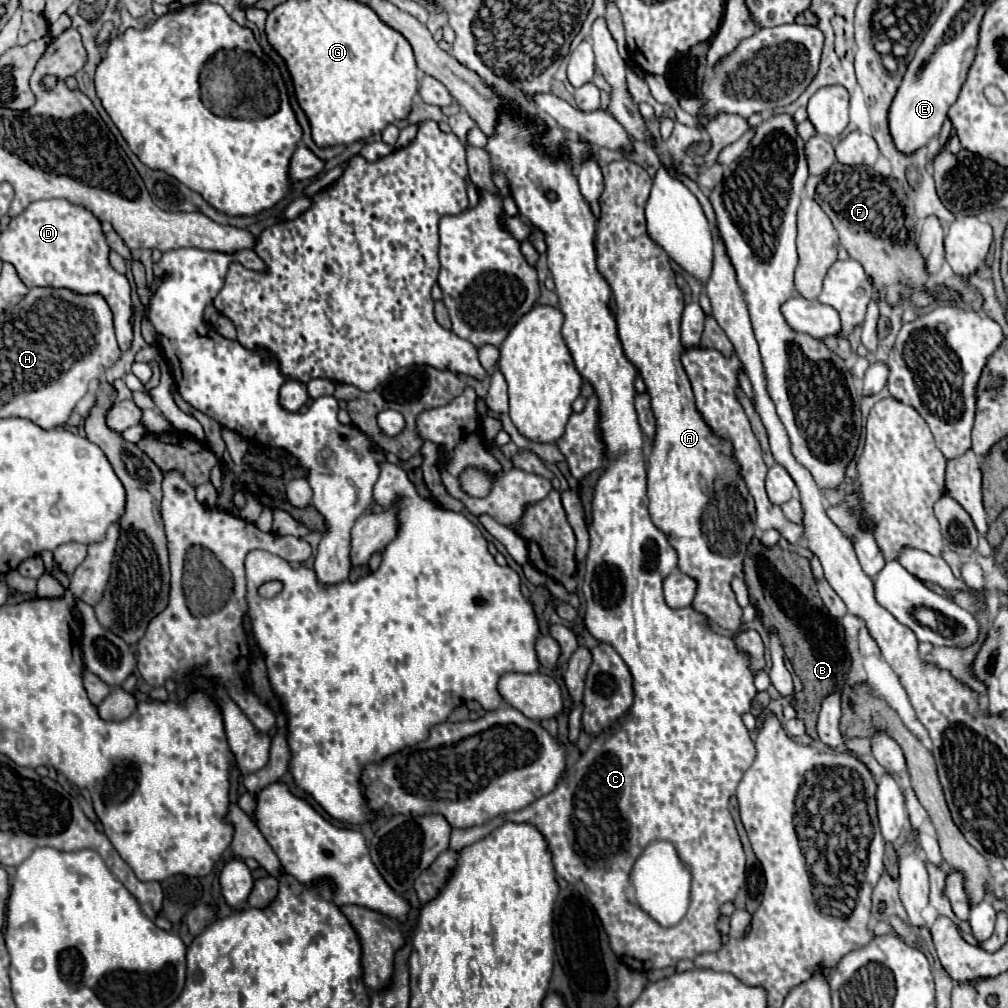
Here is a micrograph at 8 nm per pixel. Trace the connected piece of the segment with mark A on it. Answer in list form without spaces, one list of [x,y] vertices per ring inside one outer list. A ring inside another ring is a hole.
[[[622,159],[622,161],[612,161],[608,163],[606,167],[602,167],[602,175],[604,175],[604,193],[600,197],[600,207],[602,207],[602,215],[598,219],[598,237],[596,237],[596,253],[598,253],[598,271],[604,275],[604,279],[608,281],[608,285],[612,287],[612,293],[614,293],[614,301],[616,301],[616,321],[618,321],[618,335],[620,335],[620,341],[622,341],[622,347],[624,347],[624,355],[630,359],[630,363],[638,369],[640,377],[644,379],[646,383],[646,391],[650,395],[650,403],[652,403],[652,413],[656,417],[656,435],[654,435],[654,441],[652,441],[652,453],[648,457],[648,499],[650,499],[650,505],[648,505],[648,511],[650,511],[650,517],[654,521],[654,525],[658,529],[662,529],[666,535],[668,535],[668,541],[670,545],[676,549],[678,553],[678,567],[682,573],[694,577],[698,581],[698,593],[694,597],[694,603],[692,607],[700,613],[704,613],[710,621],[714,621],[716,625],[720,625],[722,629],[742,629],[742,633],[738,635],[736,639],[736,645],[746,651],[750,655],[750,661],[752,661],[752,671],[758,671],[762,667],[766,667],[764,663],[764,645],[762,645],[762,639],[756,631],[748,631],[742,627],[740,623],[740,615],[742,615],[742,609],[738,607],[736,603],[736,597],[730,589],[730,581],[732,577],[736,577],[740,571],[742,571],[742,561],[744,561],[744,555],[748,551],[748,545],[750,541],[754,539],[754,533],[756,533],[756,511],[754,511],[754,499],[750,499],[750,491],[742,479],[742,475],[738,475],[738,459],[734,459],[734,445],[728,441],[728,439],[722,439],[718,435],[714,435],[714,431],[710,431],[708,423],[702,419],[700,411],[696,409],[696,403],[694,403],[694,393],[692,393],[692,385],[690,385],[690,379],[682,367],[682,353],[684,353],[684,347],[680,343],[680,317],[682,317],[682,311],[684,311],[684,295],[682,291],[676,287],[676,281],[674,281],[674,271],[672,271],[672,265],[670,265],[670,257],[648,237],[646,233],[646,219],[644,219],[644,205],[646,205],[646,199],[648,199],[648,193],[650,193],[650,187],[652,187],[652,177],[648,175],[648,171],[644,167],[640,167],[638,163],[634,161],[628,161],[628,159]]]

